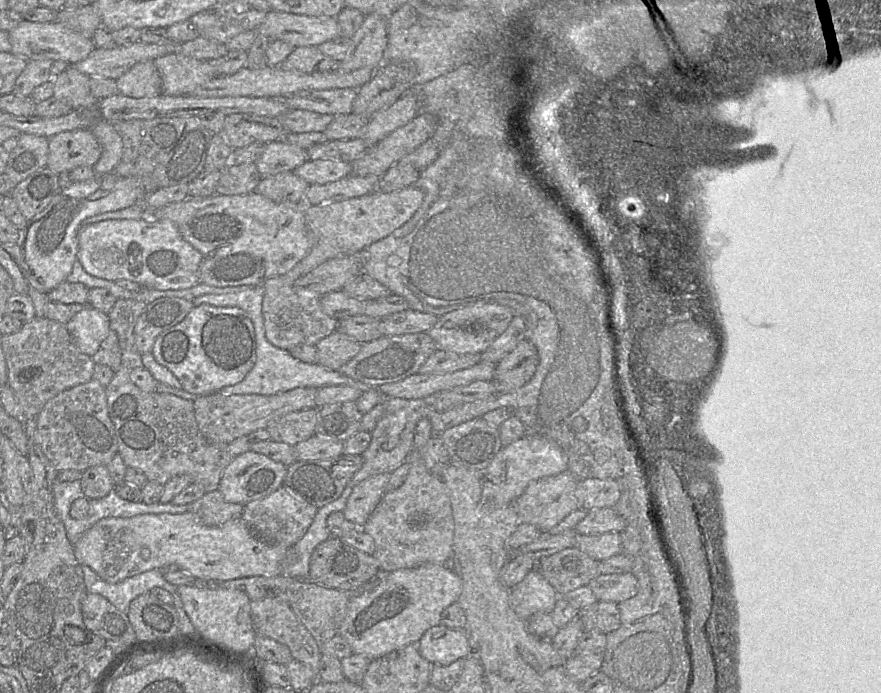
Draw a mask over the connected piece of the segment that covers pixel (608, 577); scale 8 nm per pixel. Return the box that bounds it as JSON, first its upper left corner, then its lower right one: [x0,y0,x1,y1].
[589,572,638,602]

